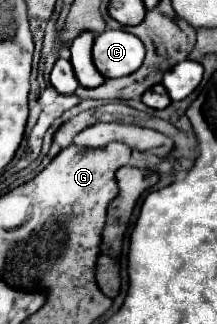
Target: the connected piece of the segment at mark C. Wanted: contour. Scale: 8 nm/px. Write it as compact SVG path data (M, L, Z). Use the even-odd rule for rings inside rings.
M103 31L95 37L93 61L103 77L125 77L143 63L145 47L141 39L127 31ZM123 73L123 75L109 75Z

